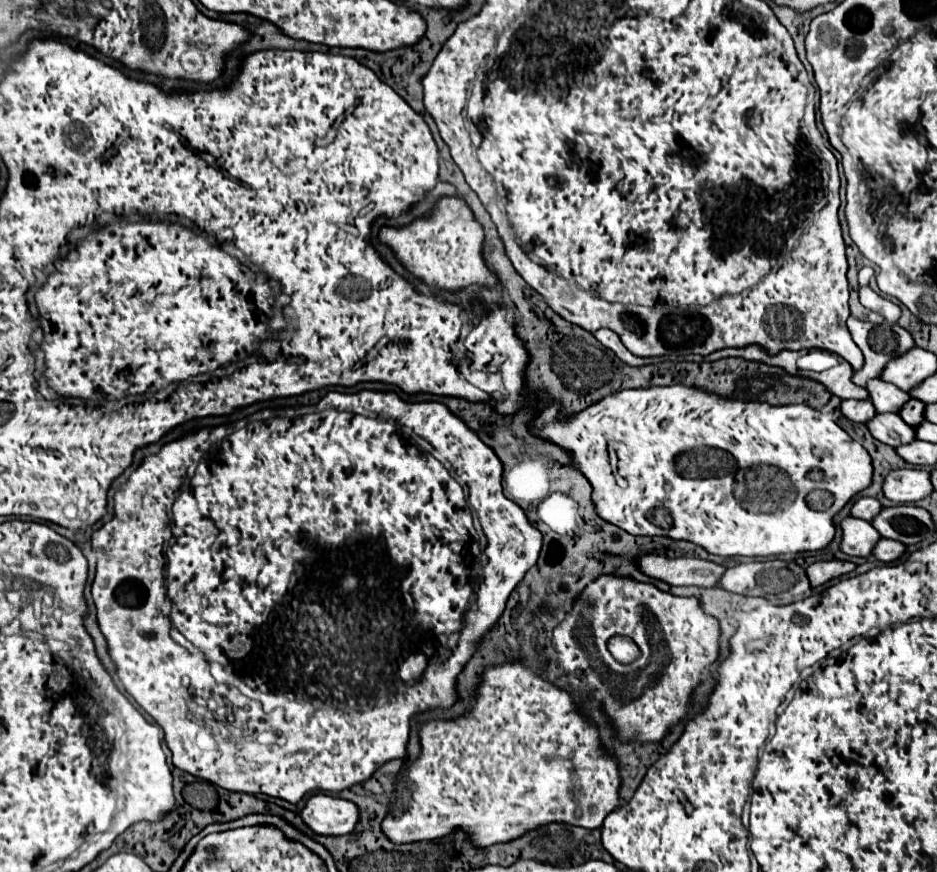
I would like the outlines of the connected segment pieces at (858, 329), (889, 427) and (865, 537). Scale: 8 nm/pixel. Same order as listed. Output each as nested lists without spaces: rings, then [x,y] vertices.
[[[849,317],[847,327],[853,341],[865,355],[863,369],[859,369],[853,377],[853,381],[861,387],[865,387],[871,379],[879,379],[879,373],[887,361],[893,361],[895,357],[907,353],[907,349],[915,347],[913,337],[899,325],[873,325],[869,321],[857,321],[855,317]]]
[[[879,413],[867,423],[867,427],[877,441],[891,447],[915,441],[915,427],[907,425],[897,413]]]
[[[855,517],[843,519],[841,527],[843,527],[841,551],[855,557],[871,557],[877,541],[881,539],[879,533],[875,533],[875,527],[869,521]]]

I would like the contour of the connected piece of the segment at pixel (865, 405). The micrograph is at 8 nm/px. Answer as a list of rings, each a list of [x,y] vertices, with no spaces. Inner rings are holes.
[[[847,399],[841,403],[841,411],[847,419],[855,421],[855,423],[865,423],[869,421],[871,413],[875,411],[875,407],[871,405],[871,401],[855,401],[855,399]]]

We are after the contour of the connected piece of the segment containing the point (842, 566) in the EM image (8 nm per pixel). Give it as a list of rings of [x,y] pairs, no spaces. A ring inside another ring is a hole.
[[[819,561],[807,567],[807,575],[813,587],[819,587],[831,579],[837,579],[841,575],[847,575],[851,571],[855,571],[855,563],[851,561]]]

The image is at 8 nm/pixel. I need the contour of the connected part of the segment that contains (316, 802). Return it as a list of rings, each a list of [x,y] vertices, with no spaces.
[[[317,793],[307,801],[301,817],[319,835],[347,835],[357,827],[359,807],[351,801]]]

